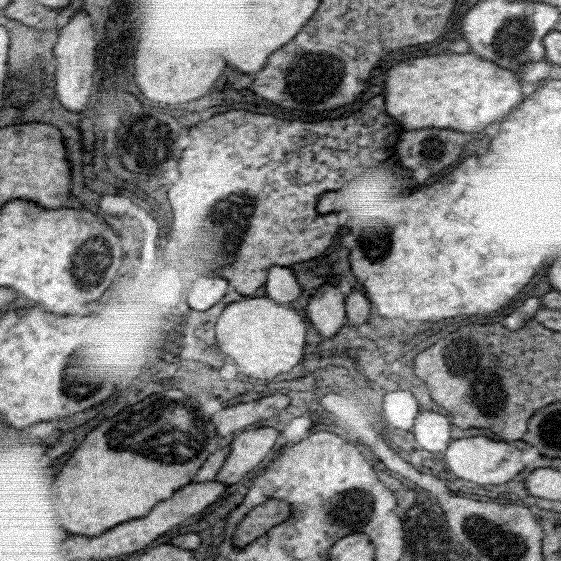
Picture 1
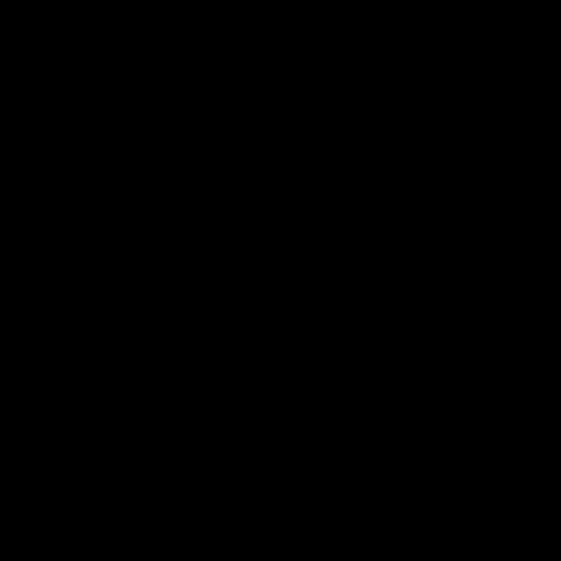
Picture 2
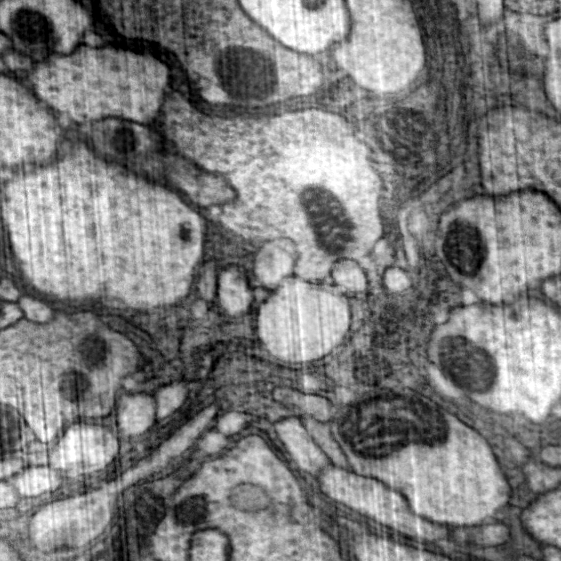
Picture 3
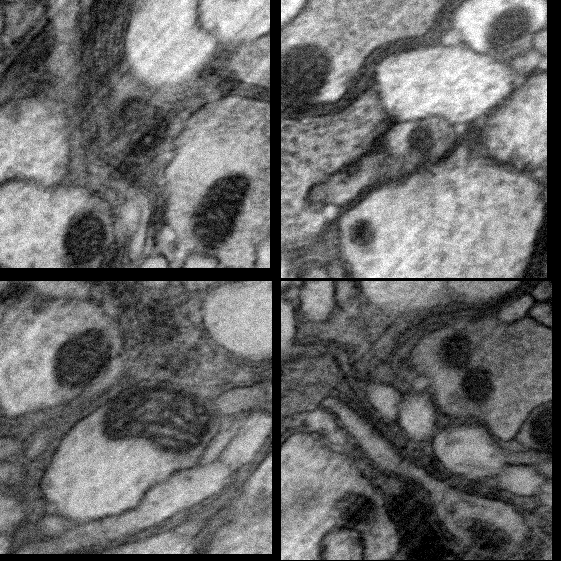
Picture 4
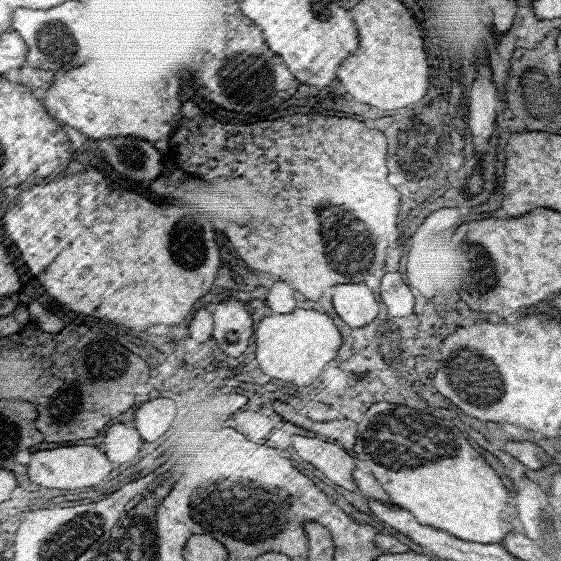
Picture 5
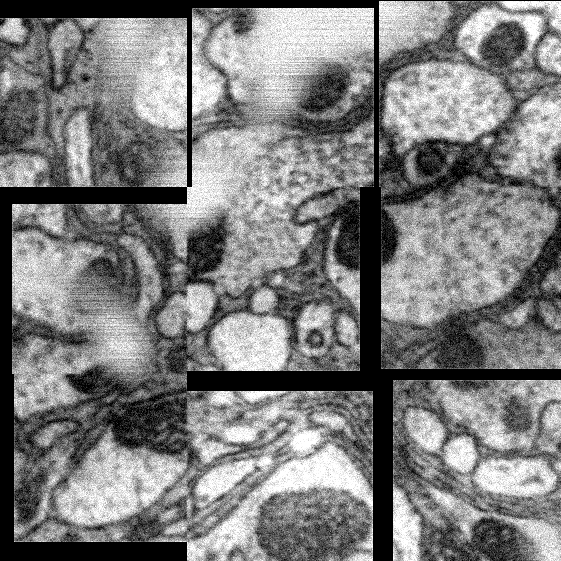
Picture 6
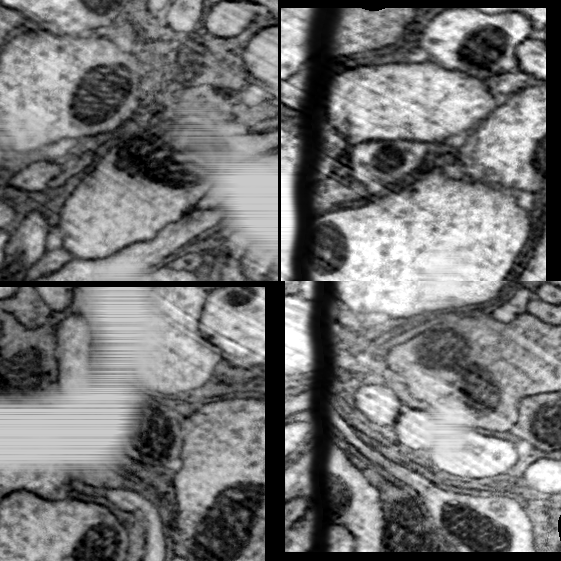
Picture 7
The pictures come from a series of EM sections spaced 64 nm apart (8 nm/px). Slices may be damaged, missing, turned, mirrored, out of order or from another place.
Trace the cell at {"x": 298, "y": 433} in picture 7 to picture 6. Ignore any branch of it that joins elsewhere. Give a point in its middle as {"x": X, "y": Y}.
{"x": 221, "y": 479}

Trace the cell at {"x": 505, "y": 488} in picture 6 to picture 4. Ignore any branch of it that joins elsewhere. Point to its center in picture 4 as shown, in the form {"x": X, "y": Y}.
{"x": 468, "y": 450}

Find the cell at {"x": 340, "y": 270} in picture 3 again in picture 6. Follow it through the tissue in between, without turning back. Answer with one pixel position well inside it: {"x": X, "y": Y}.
{"x": 192, "y": 305}

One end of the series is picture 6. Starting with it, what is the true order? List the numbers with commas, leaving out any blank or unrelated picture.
6, 5, 7, 1, 4, 3

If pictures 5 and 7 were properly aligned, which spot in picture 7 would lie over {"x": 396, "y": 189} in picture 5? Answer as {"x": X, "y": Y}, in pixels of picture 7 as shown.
{"x": 171, "y": 476}

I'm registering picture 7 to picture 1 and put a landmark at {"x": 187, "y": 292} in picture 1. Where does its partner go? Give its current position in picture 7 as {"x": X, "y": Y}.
{"x": 208, "y": 11}

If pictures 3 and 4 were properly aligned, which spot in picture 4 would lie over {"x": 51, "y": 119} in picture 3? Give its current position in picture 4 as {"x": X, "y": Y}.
{"x": 494, "y": 116}

